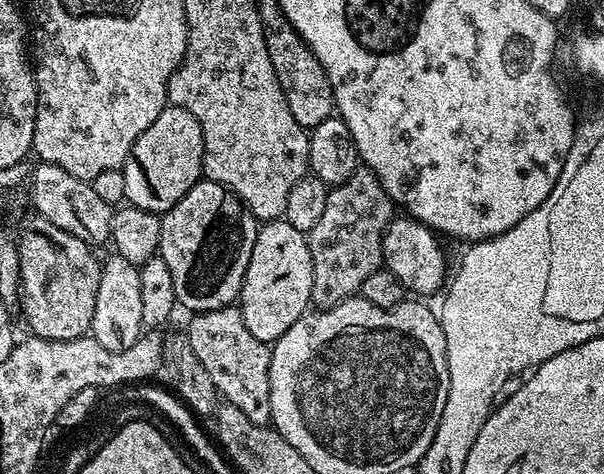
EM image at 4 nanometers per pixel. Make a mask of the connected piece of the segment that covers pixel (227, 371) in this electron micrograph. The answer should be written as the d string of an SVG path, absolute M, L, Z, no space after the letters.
M238 306L200 312L189 317L190 329L184 334L192 342L192 350L196 350L196 358L200 358L204 370L212 378L218 388L218 395L223 401L250 418L252 422L270 424L270 349L271 345L260 342L244 326L242 309Z

